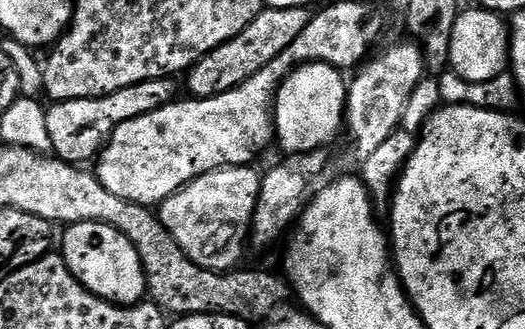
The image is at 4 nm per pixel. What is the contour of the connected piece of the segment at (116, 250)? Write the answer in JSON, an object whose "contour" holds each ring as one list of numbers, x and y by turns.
{"contour":[[73,223,64,231,63,260,85,289,120,305,134,305,144,298,147,282,139,254,120,231,104,223]]}

